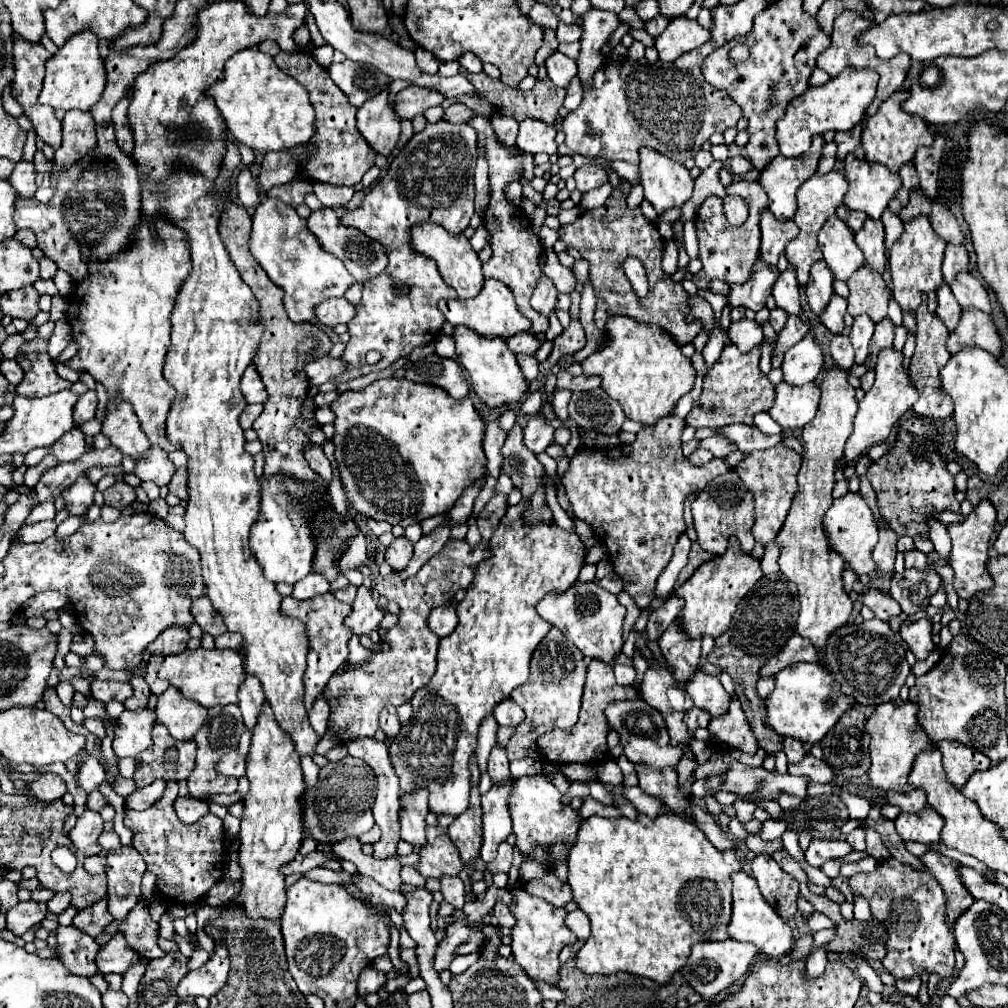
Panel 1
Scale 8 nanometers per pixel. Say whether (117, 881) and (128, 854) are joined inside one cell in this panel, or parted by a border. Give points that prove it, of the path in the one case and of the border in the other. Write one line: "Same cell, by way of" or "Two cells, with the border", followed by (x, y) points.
Same cell, by way of (118, 868)

